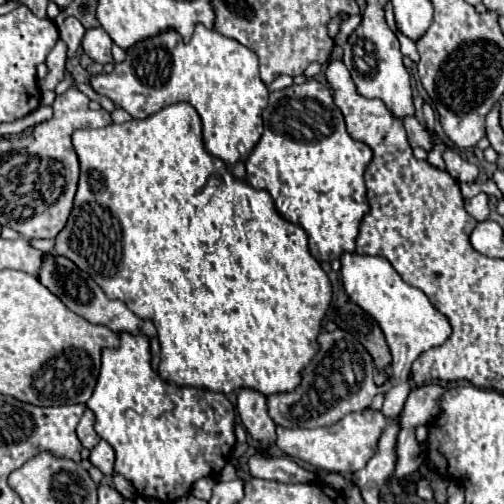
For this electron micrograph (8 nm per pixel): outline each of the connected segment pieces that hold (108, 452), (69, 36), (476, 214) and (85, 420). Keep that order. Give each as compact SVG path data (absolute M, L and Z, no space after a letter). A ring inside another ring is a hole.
M100 441L92 453L90 453L90 461L94 467L98 467L104 475L112 475L114 473L114 449L110 447L108 441Z
M66 17L62 25L58 25L60 31L60 39L68 45L68 57L74 57L76 51L80 49L82 43L82 35L84 35L84 27L76 17Z
M478 193L476 197L466 201L466 211L476 219L476 221L486 221L488 219L488 195L486 193Z
M86 409L86 413L82 415L82 419L80 419L80 423L78 423L76 433L78 433L80 443L82 443L86 449L92 449L92 447L100 441L98 433L94 431L94 413L92 413L90 409Z

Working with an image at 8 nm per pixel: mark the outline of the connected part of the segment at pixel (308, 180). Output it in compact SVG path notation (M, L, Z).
M316 79L302 85L290 85L270 93L270 105L262 113L264 133L246 159L246 181L254 189L264 189L274 197L278 213L300 225L308 235L310 253L316 261L334 261L346 251L354 251L362 217L370 211L364 187L364 171L372 159L366 143L352 139L346 131L344 117L332 101L332 93Z

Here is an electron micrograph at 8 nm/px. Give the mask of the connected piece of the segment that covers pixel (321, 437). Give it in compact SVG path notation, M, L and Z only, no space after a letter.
M364 409L358 413L350 413L338 423L330 427L316 427L316 429L286 429L286 427L276 427L276 445L290 455L292 459L304 461L314 465L316 469L324 471L336 471L342 475L356 473L360 471L370 457L376 451L378 437L382 429L386 427L386 417L380 411L374 409Z

